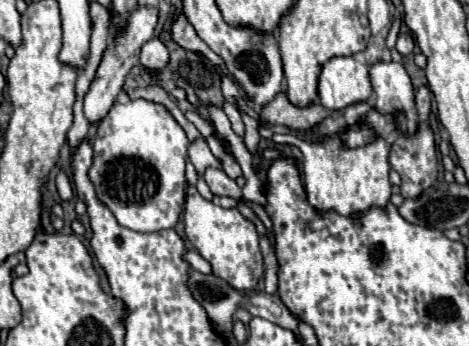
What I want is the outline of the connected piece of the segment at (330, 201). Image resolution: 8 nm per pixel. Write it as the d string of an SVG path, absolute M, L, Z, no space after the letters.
M274 134L272 140L276 144L290 144L300 148L304 154L304 190L306 200L316 208L320 214L334 210L342 216L352 216L366 212L374 206L384 206L390 202L390 164L388 164L388 152L390 144L386 140L374 140L374 144L366 144L354 150L342 148L340 138L324 140L320 144L310 144L304 140L298 140L296 136L286 134Z

